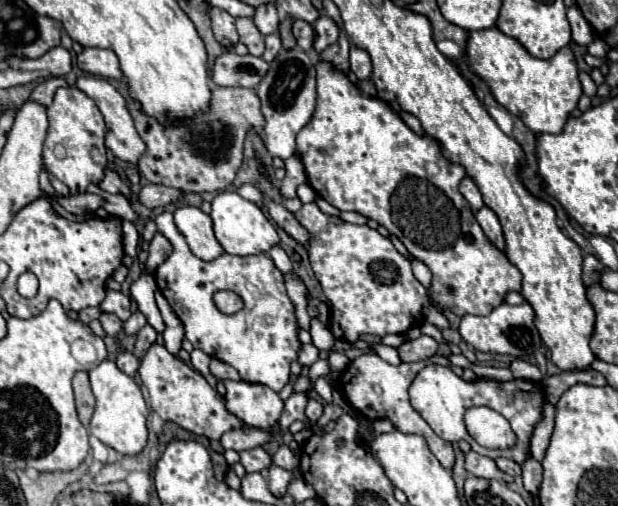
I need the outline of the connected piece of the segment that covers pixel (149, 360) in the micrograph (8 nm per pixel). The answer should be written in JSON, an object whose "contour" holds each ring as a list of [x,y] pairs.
{"contour":[[[153,343],[149,347],[145,357],[141,359],[139,375],[149,391],[151,409],[159,413],[161,419],[173,421],[183,429],[195,435],[205,435],[209,439],[219,439],[225,431],[241,429],[241,421],[227,411],[225,403],[219,399],[215,389],[211,389],[211,385],[195,369],[187,367],[179,357],[171,355],[163,345]]]}

